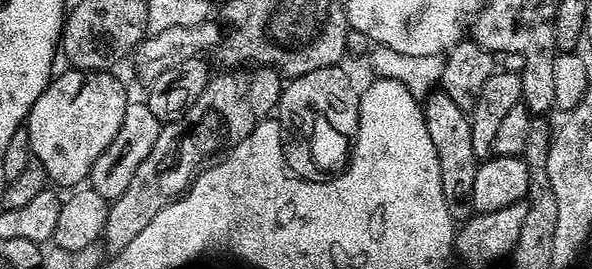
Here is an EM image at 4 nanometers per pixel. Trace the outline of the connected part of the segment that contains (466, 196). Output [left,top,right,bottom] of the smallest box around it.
[422,91,480,223]

